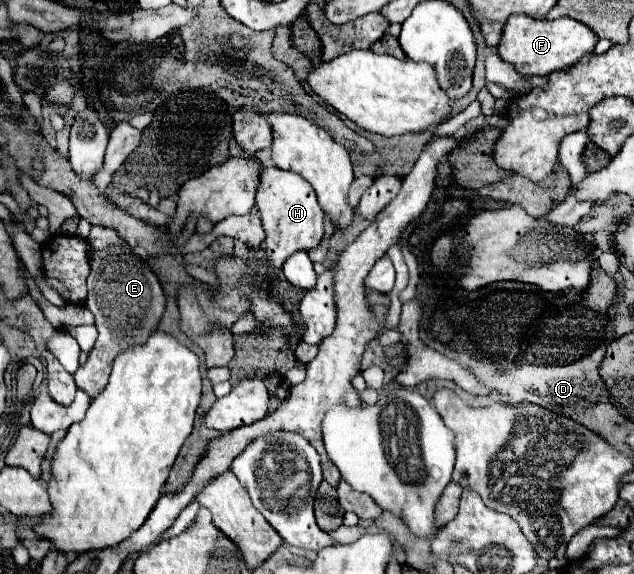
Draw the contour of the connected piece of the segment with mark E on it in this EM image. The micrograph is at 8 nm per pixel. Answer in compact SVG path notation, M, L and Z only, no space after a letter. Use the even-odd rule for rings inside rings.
M121 247L97 251L97 261L93 261L91 265L87 287L89 295L85 303L95 315L99 339L91 349L87 363L75 371L75 383L91 399L95 399L107 385L115 357L131 345L143 345L149 339L149 333L157 329L159 319L165 311L165 295L153 271ZM133 261L139 265L133 265Z

